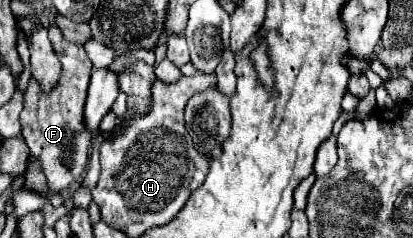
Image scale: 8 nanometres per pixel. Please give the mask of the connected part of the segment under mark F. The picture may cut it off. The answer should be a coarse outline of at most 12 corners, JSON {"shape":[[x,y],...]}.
{"shape":[[57,26],[51,94],[29,80],[23,138],[51,192],[77,182],[93,134],[83,102],[93,64]]}

